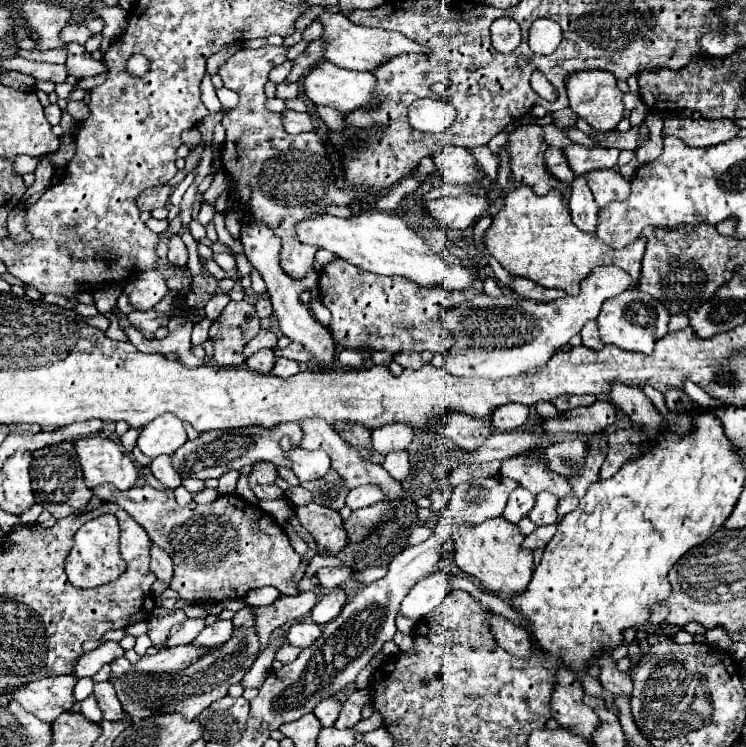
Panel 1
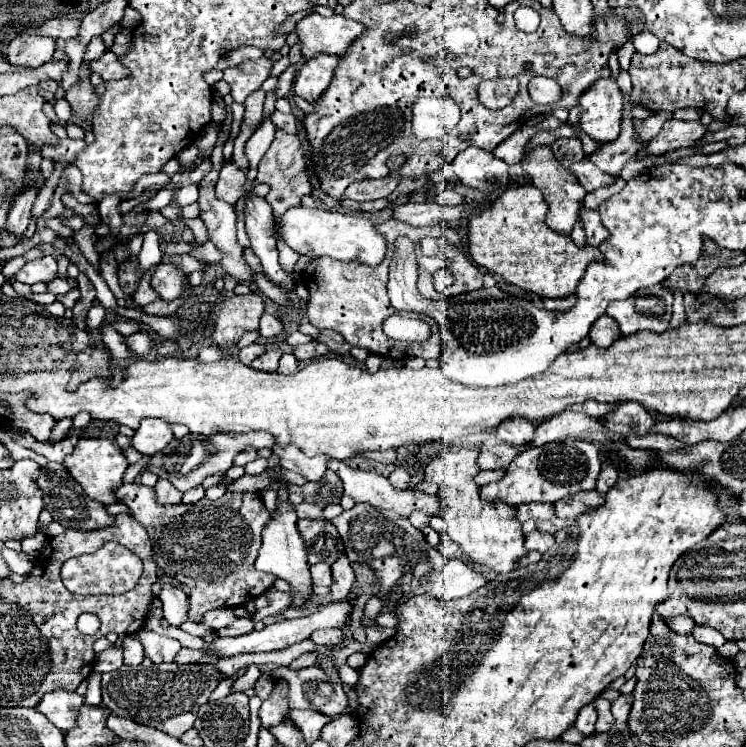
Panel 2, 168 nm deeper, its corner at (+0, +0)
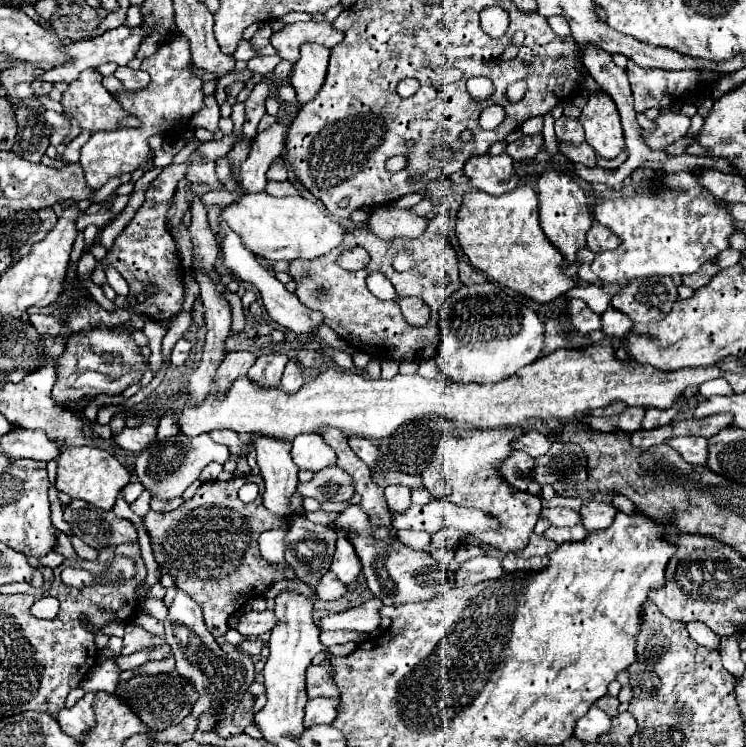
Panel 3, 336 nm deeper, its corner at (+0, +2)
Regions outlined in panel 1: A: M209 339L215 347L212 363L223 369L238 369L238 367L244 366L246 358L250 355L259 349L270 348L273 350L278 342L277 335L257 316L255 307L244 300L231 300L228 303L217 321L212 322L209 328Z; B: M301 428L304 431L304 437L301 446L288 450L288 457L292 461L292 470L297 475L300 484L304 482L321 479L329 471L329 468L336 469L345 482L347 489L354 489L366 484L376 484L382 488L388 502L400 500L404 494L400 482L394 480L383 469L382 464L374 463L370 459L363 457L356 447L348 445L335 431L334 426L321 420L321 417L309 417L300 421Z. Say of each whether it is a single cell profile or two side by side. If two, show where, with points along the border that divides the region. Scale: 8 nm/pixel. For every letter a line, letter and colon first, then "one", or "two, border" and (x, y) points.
A: two, border (264, 324), (242, 349), (242, 353), (246, 357)
B: two, border (300, 447), (308, 450), (323, 450), (330, 458), (332, 467)

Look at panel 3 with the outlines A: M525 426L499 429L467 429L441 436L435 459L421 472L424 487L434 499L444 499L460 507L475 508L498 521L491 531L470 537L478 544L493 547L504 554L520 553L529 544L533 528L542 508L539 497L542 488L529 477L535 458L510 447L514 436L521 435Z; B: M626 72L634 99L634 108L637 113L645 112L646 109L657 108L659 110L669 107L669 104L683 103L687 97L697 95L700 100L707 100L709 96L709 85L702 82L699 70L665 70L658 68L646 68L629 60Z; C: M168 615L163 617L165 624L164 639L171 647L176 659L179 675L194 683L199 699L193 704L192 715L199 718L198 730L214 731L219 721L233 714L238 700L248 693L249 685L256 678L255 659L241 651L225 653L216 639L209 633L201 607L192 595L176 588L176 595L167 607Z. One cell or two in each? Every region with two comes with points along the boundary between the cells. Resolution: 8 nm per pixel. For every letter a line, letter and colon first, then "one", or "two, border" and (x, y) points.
A: two, border (514, 450), (496, 466), (496, 472), (511, 486), (522, 492), (529, 492), (538, 496)
B: one
C: one

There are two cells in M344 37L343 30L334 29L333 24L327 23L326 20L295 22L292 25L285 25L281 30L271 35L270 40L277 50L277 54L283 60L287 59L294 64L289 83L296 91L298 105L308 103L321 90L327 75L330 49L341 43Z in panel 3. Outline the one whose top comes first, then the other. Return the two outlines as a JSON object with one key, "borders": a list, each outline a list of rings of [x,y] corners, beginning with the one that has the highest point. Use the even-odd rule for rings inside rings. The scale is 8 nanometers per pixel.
{"borders":[[[[310,20],[285,25],[273,33],[270,40],[283,60],[287,59],[295,64],[300,58],[300,47],[304,43],[317,43],[330,50],[341,43],[344,37],[343,30],[334,29],[333,24],[327,23],[326,20],[321,22]]],[[[304,43],[300,58],[290,74],[290,85],[296,91],[298,105],[308,103],[321,90],[326,79],[330,50],[317,43]]]]}

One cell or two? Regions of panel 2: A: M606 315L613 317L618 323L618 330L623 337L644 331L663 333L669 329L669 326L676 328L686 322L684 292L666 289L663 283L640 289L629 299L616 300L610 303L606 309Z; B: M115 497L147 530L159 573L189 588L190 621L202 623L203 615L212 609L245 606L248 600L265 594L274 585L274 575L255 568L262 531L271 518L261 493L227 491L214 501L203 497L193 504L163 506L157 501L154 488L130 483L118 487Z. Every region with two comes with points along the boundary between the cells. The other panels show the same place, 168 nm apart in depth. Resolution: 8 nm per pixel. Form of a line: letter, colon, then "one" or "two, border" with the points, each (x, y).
A: two, border (672, 290), (673, 300), (671, 304), (670, 325)
B: one

